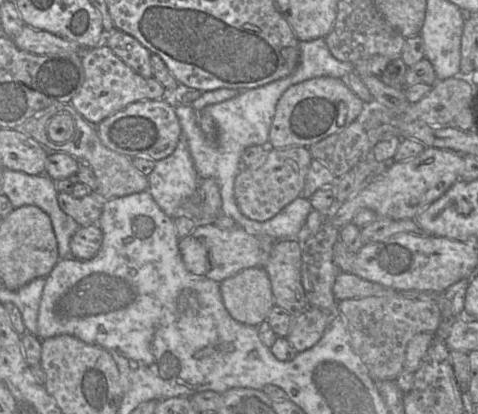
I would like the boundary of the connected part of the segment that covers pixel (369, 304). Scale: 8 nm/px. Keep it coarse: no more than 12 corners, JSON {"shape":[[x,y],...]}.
{"shape":[[345,299],[352,350],[376,383],[395,381],[409,341],[435,333],[437,302]]}

